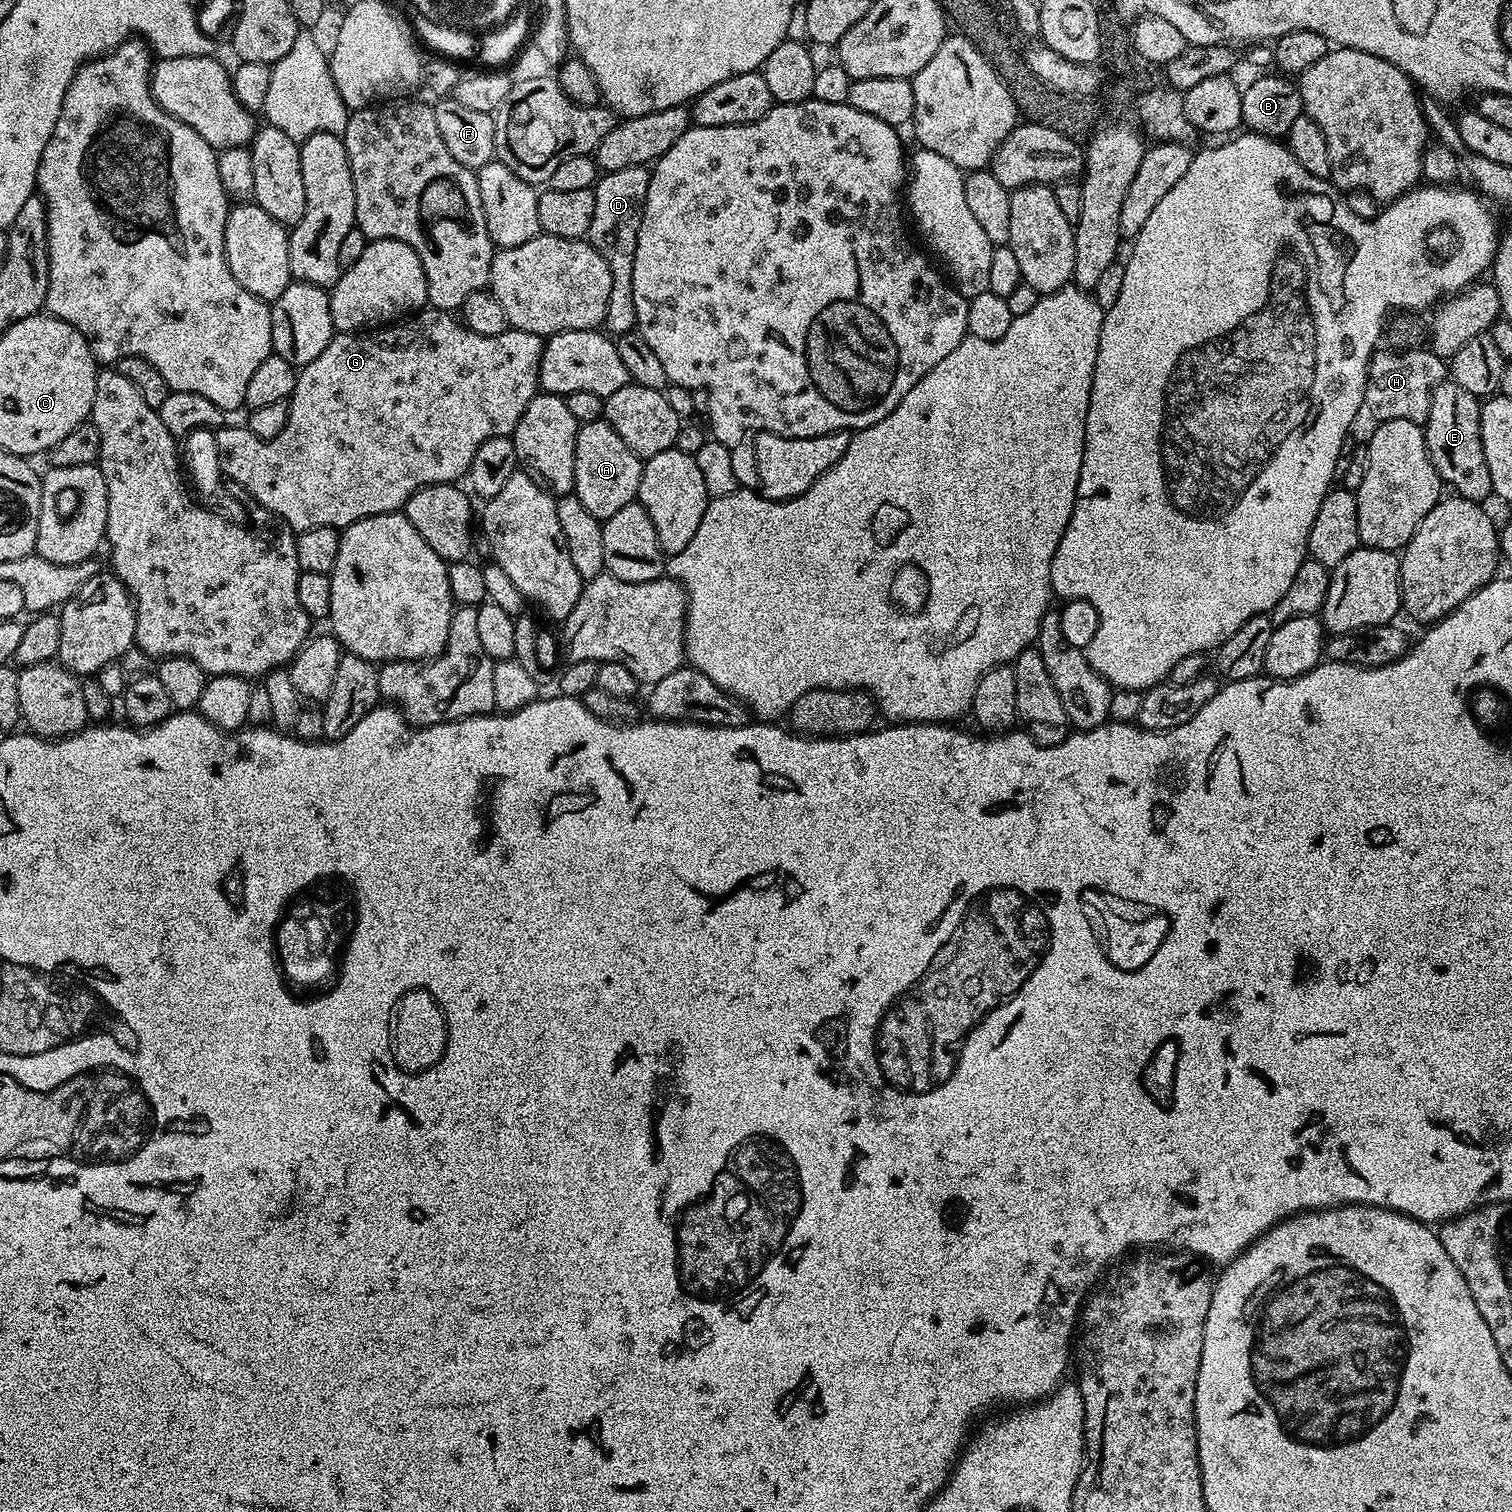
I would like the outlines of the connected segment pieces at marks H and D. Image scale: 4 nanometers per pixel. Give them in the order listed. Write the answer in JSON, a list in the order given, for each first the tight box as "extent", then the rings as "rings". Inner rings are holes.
[{"extent":[1363,347,1449,426],"rings":[[[1427,347],[1411,348],[1401,353],[1377,350],[1372,353],[1372,361],[1368,364],[1363,411],[1369,412],[1376,422],[1405,420],[1423,426],[1428,422],[1432,392],[1439,384],[1445,383],[1449,372],[1445,357],[1436,356]]]},{"extent":[588,164,652,333],"rings":[[[631,164],[628,168],[605,172],[597,179],[594,194],[594,218],[590,218],[588,243],[602,254],[606,266],[610,266],[612,289],[610,302],[606,306],[603,327],[609,333],[631,332],[636,328],[634,310],[634,250],[638,246],[638,230],[644,217],[644,203],[648,193],[648,183],[652,177],[647,167]],[[609,328],[609,329],[608,329]]]}]

